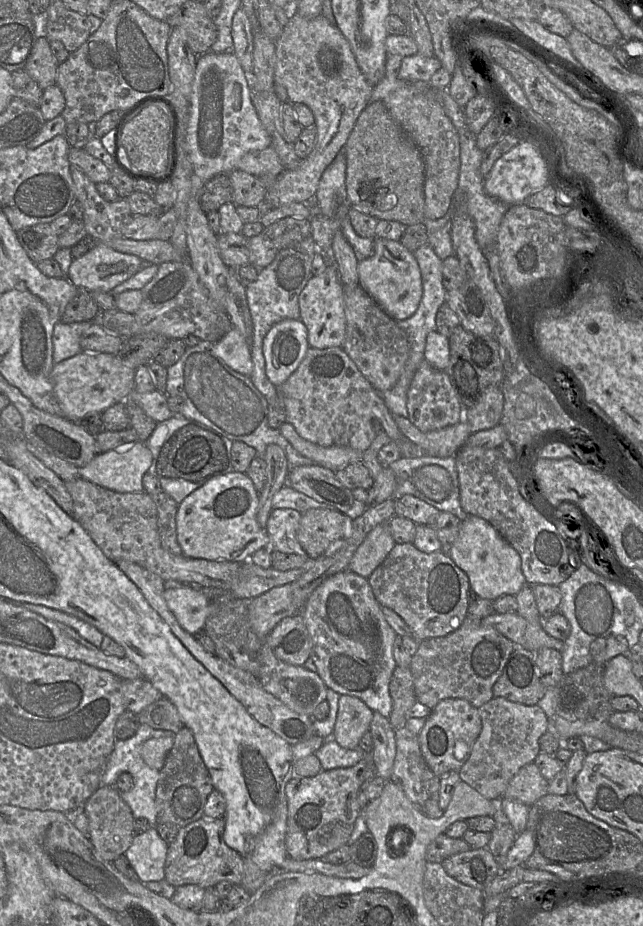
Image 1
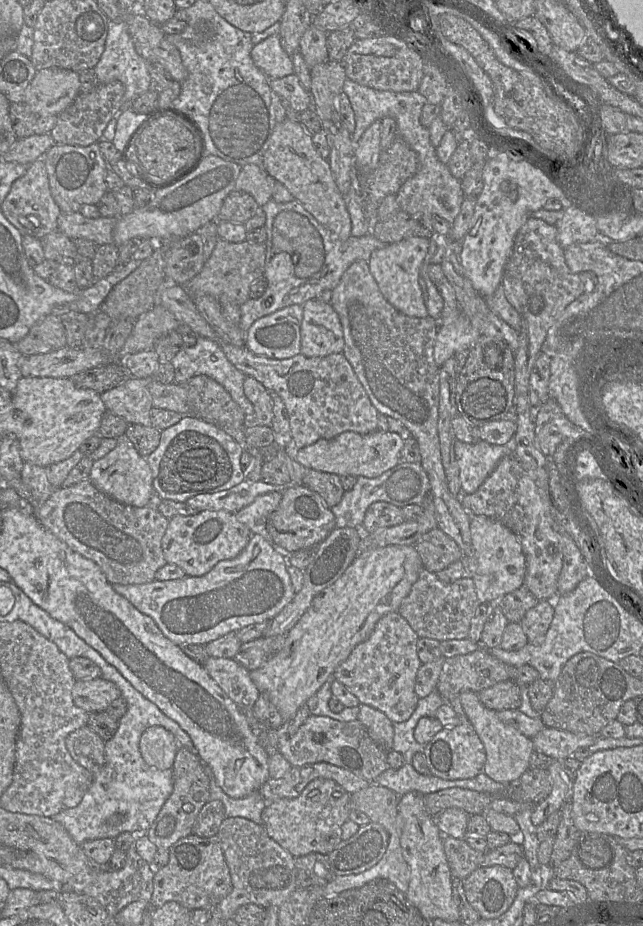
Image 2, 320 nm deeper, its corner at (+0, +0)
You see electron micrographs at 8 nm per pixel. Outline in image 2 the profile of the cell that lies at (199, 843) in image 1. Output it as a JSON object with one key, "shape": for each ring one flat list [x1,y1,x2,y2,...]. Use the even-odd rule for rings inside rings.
{"shape":[[190,834,179,839,169,849,169,861,160,868,155,868,153,879,153,893,150,905,156,909,167,902,177,902,188,910,208,909,218,904,231,892,232,881,229,868,226,864,217,835,210,838,201,838]]}

